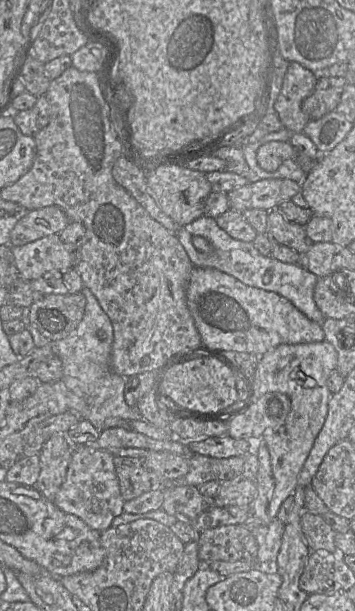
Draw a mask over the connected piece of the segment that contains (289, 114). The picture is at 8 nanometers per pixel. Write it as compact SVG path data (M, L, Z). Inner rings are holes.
M298 62L289 63L281 91L274 102L274 111L284 128L293 133L303 132L311 118L304 113L302 102L313 93L316 82L317 77L312 71Z

